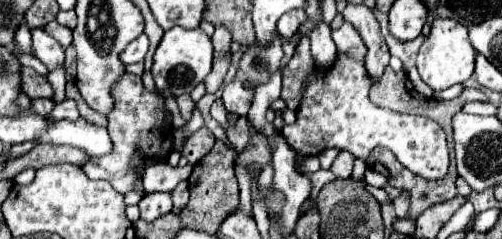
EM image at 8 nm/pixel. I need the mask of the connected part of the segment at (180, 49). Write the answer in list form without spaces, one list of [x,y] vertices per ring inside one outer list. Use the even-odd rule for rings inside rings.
[[[173,27],[165,31],[157,51],[155,51],[155,63],[153,63],[153,79],[157,89],[169,91],[173,95],[183,95],[191,93],[195,85],[199,85],[205,75],[211,71],[211,61],[213,61],[213,45],[211,39],[197,27],[197,29],[183,29],[183,27]]]

